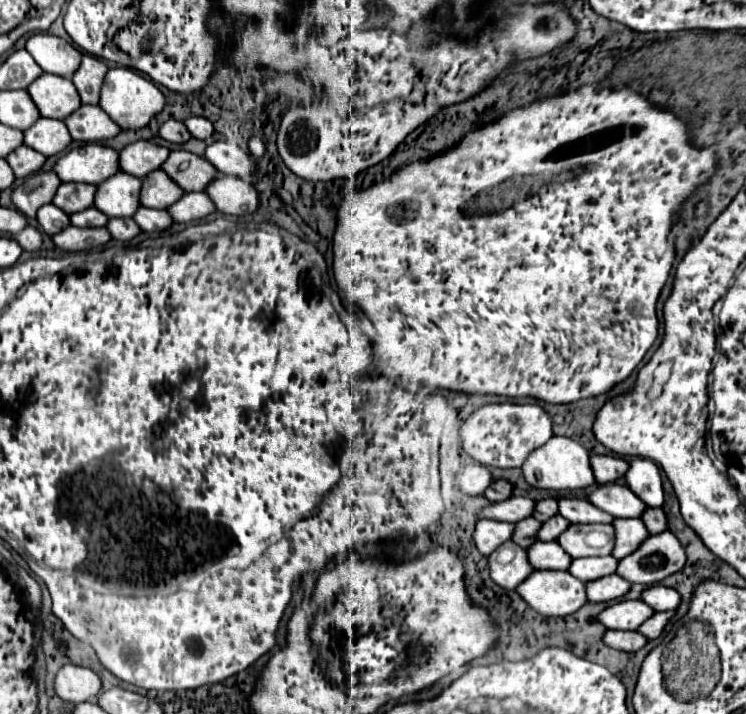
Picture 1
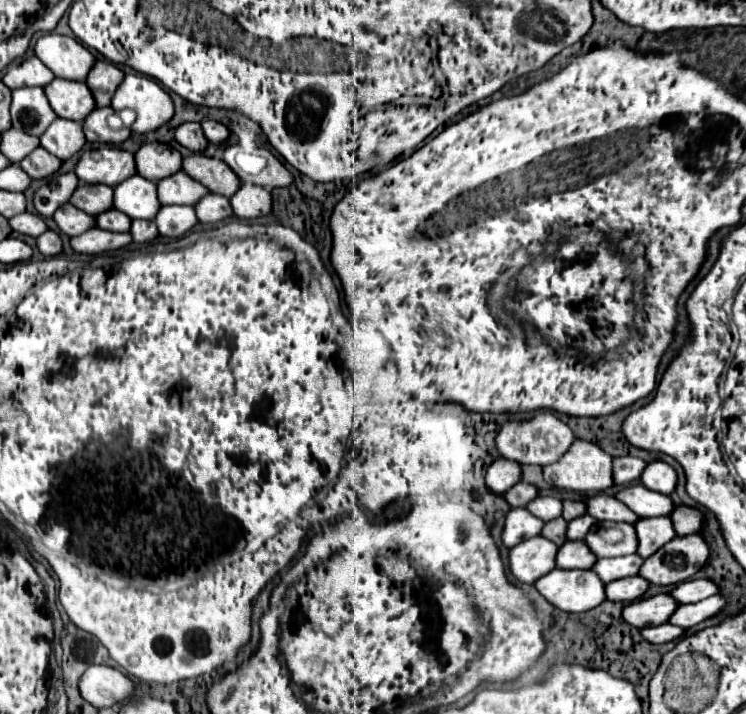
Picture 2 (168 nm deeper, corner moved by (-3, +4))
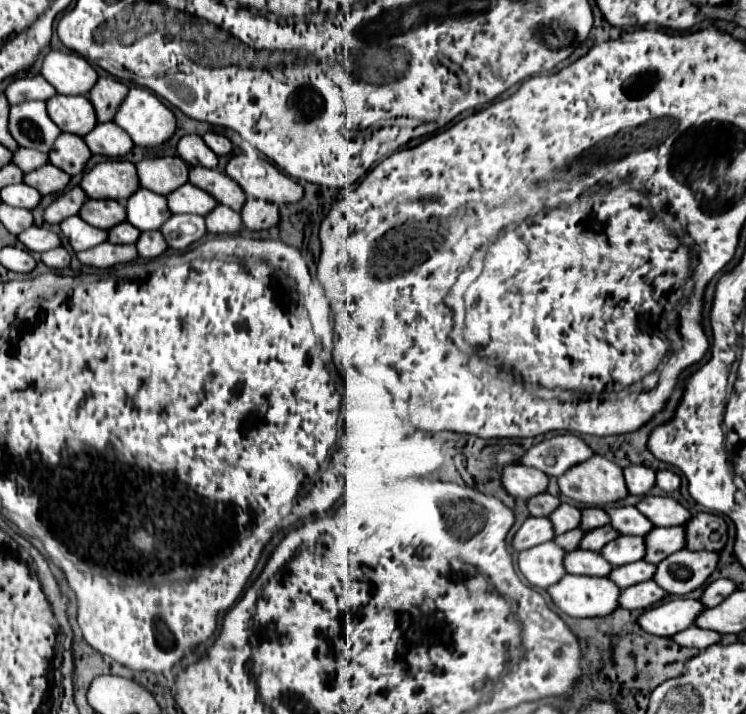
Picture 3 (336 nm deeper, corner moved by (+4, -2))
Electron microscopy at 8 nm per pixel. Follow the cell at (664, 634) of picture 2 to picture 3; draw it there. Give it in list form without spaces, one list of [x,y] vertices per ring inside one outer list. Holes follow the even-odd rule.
[[[691,627],[689,631],[681,631],[673,635],[673,641],[685,645],[685,647],[697,647],[697,649],[707,649],[711,645],[717,645],[721,641],[721,633],[711,631],[711,629],[701,629],[701,627]]]

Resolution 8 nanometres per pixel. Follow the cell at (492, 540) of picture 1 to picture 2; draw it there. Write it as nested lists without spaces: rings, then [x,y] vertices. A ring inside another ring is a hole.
[[[510,509],[506,513],[506,521],[504,521],[504,529],[502,529],[500,539],[510,549],[510,547],[518,545],[522,539],[540,535],[542,525],[544,525],[544,521],[530,515],[526,509]]]

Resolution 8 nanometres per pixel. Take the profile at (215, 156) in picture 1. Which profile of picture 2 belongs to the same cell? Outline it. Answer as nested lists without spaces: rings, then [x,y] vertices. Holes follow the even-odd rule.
[[[226,147],[222,159],[228,163],[228,167],[240,177],[240,181],[248,181],[254,185],[262,185],[262,187],[286,187],[292,183],[292,175],[290,171],[266,149],[260,149],[258,155],[262,155],[266,159],[266,165],[258,171],[258,173],[246,173],[238,163],[236,163],[236,155],[238,151],[234,151],[234,147]]]

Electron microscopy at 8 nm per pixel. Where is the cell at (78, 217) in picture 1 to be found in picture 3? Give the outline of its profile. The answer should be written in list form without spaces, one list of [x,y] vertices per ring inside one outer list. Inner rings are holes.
[[[119,223],[113,229],[109,229],[109,243],[115,245],[125,245],[125,243],[137,243],[141,231],[137,231],[137,227],[133,227],[131,223]]]

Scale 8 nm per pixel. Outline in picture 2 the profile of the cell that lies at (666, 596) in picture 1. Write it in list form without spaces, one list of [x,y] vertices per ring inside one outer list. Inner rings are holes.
[[[690,579],[690,581],[684,581],[680,585],[676,585],[670,595],[674,601],[680,601],[680,603],[698,603],[706,597],[712,597],[718,593],[718,587],[714,583],[710,583],[708,579]]]

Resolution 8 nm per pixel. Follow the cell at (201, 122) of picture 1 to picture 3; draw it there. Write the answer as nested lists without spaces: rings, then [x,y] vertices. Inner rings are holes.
[[[205,133],[203,141],[215,151],[215,155],[229,155],[233,151],[231,141],[219,133]]]

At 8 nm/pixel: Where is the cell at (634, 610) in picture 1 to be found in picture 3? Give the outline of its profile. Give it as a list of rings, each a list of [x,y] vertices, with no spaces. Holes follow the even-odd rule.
[[[681,597],[673,601],[659,603],[641,613],[641,627],[653,635],[673,637],[679,631],[685,631],[695,625],[697,617],[705,611],[705,605],[693,597]]]

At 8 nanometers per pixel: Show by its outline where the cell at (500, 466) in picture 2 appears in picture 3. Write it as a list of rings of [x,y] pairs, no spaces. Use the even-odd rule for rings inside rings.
[[[509,465],[505,467],[505,475],[501,477],[501,481],[505,483],[505,489],[513,497],[531,499],[547,491],[549,475],[539,469],[525,467],[525,465]]]

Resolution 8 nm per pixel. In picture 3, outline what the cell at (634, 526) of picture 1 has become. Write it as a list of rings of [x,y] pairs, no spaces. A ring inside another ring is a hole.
[[[655,527],[647,537],[647,555],[645,561],[661,563],[665,557],[681,551],[685,547],[685,527]]]

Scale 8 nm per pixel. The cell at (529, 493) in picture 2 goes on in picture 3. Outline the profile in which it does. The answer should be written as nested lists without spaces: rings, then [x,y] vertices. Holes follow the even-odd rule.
[[[547,493],[547,495],[537,495],[537,497],[529,499],[527,505],[529,505],[529,513],[533,517],[549,517],[561,505],[561,499]]]

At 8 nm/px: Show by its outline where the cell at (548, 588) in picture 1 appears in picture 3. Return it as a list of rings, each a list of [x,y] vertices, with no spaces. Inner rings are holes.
[[[565,575],[561,583],[549,587],[561,613],[571,617],[603,617],[619,609],[621,587],[607,577]]]

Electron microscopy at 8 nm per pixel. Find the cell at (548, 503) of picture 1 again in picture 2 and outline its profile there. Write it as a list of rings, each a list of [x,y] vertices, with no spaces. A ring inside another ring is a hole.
[[[562,501],[562,517],[566,521],[578,517],[578,515],[584,515],[586,509],[584,509],[584,503],[582,501]]]

